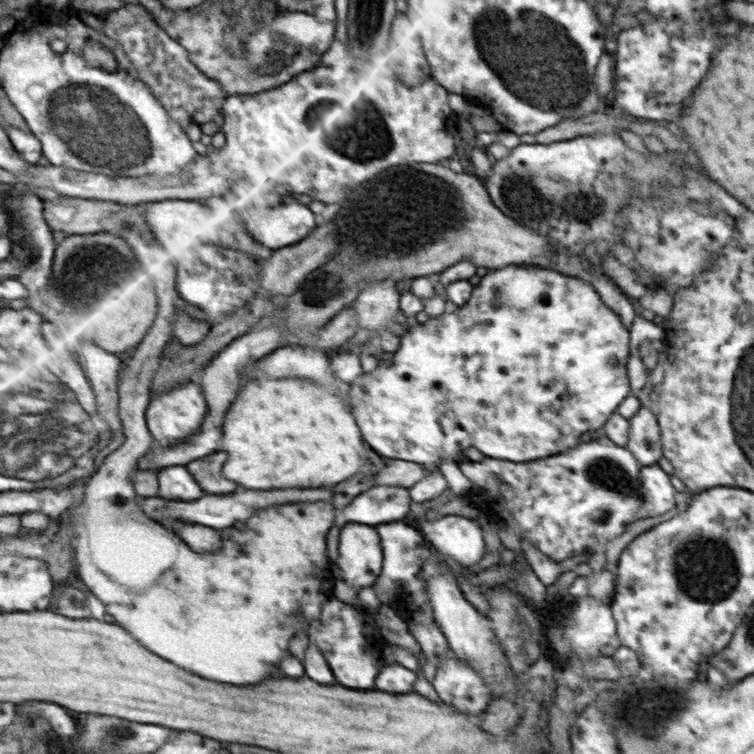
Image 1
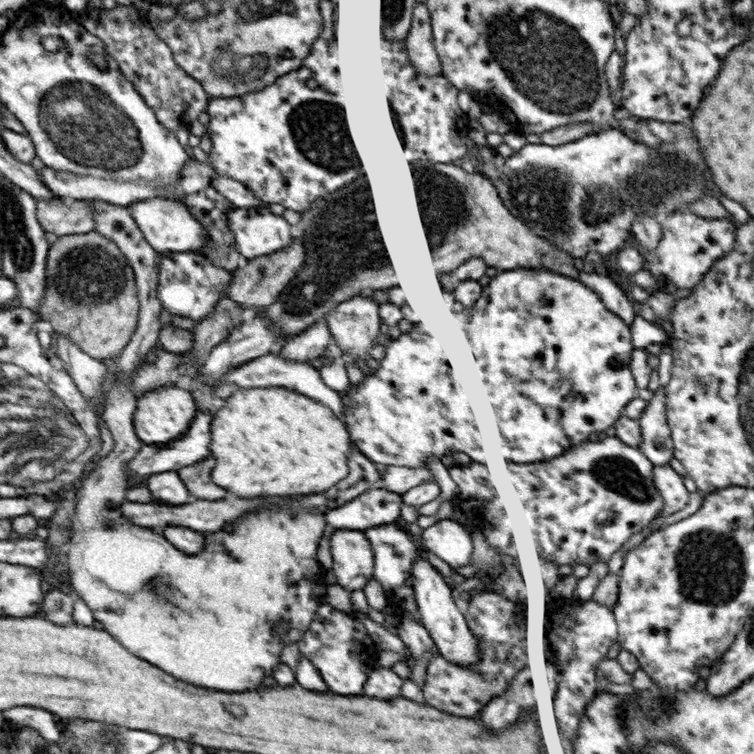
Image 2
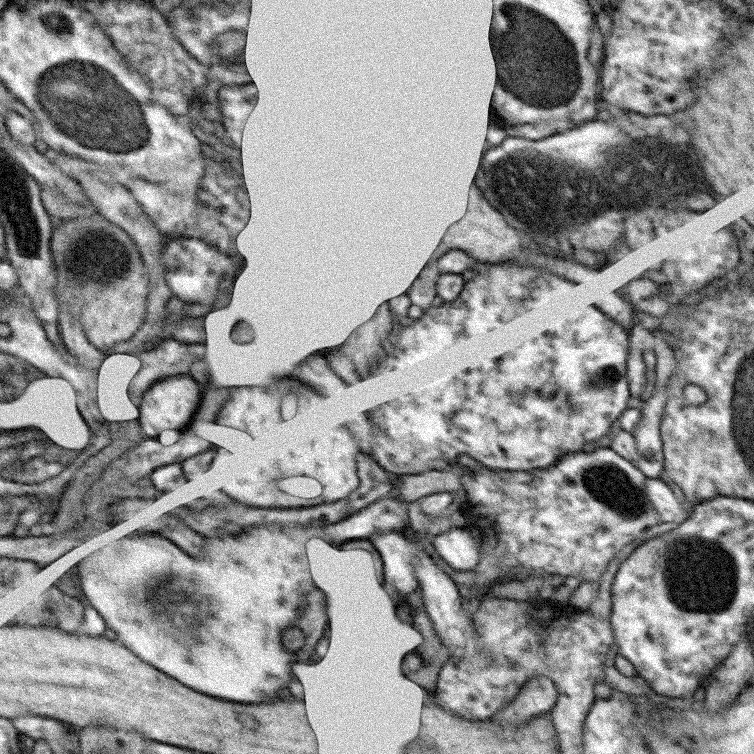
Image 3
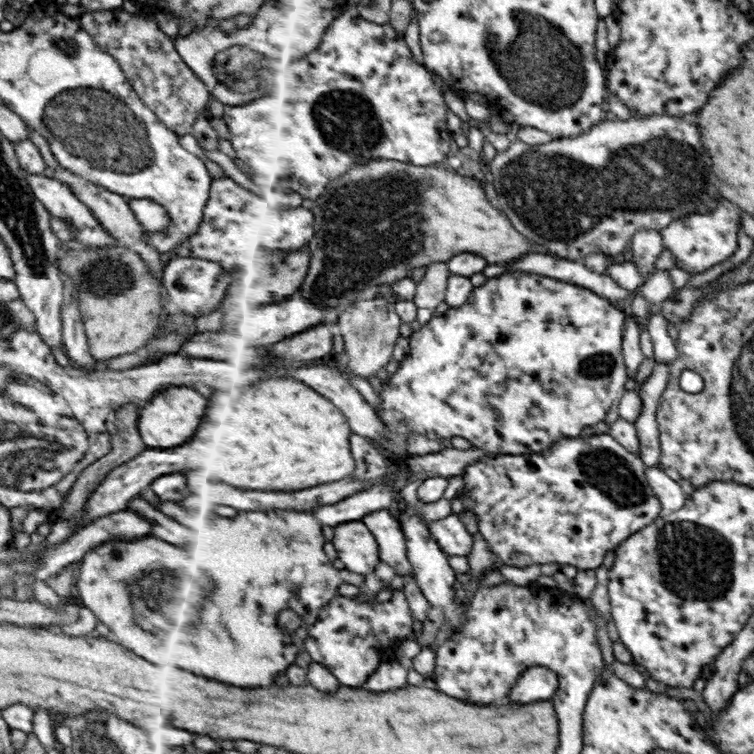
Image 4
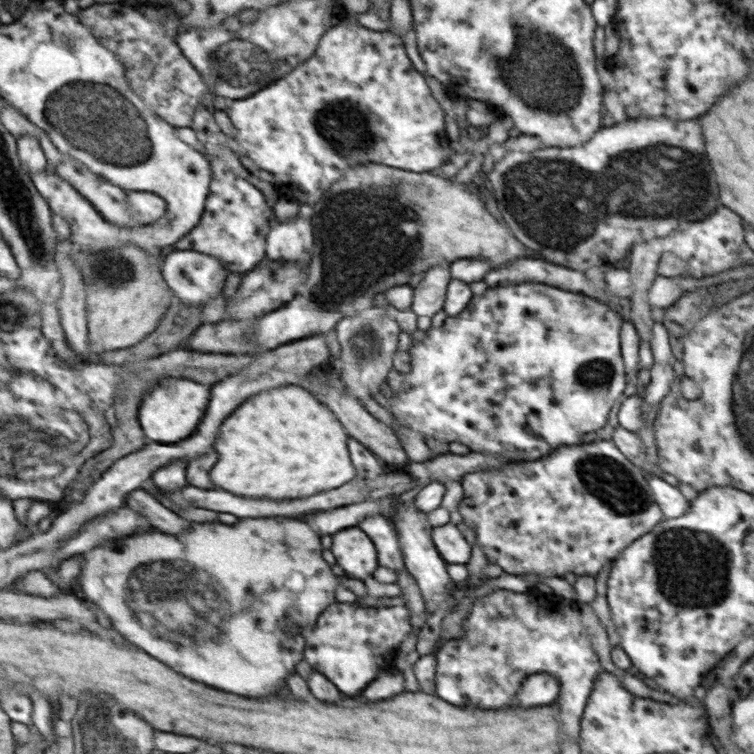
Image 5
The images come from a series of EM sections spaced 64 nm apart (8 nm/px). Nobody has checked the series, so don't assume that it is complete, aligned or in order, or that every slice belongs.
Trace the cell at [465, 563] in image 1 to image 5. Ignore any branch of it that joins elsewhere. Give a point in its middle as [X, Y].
[452, 549]

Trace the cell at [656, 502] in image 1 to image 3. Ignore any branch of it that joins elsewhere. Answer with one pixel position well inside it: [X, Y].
[666, 503]

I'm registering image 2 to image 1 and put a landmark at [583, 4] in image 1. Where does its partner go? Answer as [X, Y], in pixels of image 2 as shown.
[593, 4]

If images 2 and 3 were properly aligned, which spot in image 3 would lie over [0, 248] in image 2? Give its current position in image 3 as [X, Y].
[4, 231]

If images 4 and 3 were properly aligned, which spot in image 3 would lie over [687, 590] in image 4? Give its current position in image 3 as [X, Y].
[689, 602]

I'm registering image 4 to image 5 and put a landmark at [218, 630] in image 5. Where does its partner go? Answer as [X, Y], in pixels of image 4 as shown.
[219, 623]

